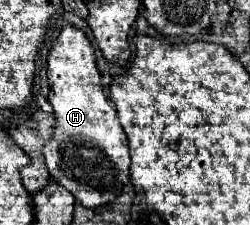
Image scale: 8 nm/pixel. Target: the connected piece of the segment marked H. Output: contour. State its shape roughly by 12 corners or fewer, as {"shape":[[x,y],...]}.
{"shape":[[63,23],[47,57],[51,177],[97,209],[129,183],[95,49]]}

